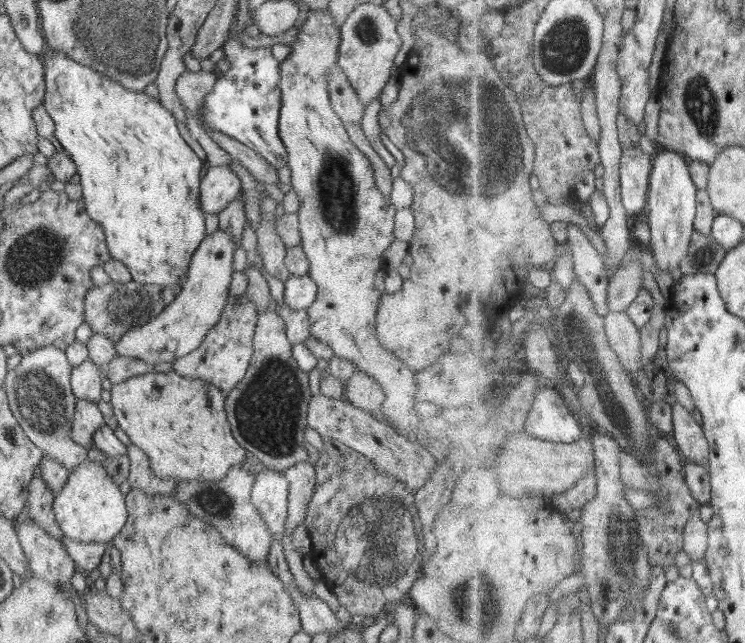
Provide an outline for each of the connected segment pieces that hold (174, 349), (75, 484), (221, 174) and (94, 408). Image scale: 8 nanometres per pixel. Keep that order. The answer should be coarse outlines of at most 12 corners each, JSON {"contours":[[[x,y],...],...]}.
{"contours":[[[214,231],[182,292],[126,331],[117,356],[172,363],[200,346],[229,298],[236,250]],[[100,462],[70,471],[52,506],[63,534],[112,542],[125,496]],[[211,166],[200,181],[200,208],[219,214],[239,196],[230,167]],[[77,399],[70,436],[88,450],[105,424],[98,402]]]}

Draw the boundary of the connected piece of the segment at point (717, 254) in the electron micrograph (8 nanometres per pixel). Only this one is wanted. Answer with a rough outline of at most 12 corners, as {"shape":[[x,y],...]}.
{"shape":[[697,230],[685,275],[717,274],[729,249]]}

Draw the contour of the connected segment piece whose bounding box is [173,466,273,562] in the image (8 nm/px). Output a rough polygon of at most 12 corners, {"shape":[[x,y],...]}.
{"shape":[[255,471],[180,480],[174,500],[252,562],[273,536],[252,505]]}

